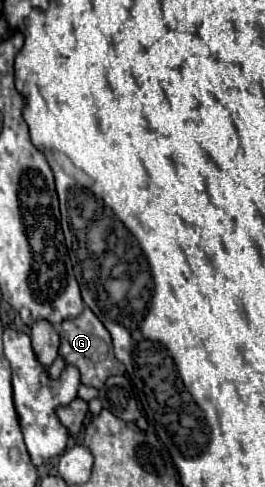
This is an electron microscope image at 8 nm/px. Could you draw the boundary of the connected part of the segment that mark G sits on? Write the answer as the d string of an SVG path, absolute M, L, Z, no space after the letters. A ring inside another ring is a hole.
M86 307L84 313L76 319L68 319L60 327L60 357L64 357L66 365L74 365L82 375L82 385L102 389L106 379L112 375L124 375L124 365L114 357L110 333L100 323L100 319Z

